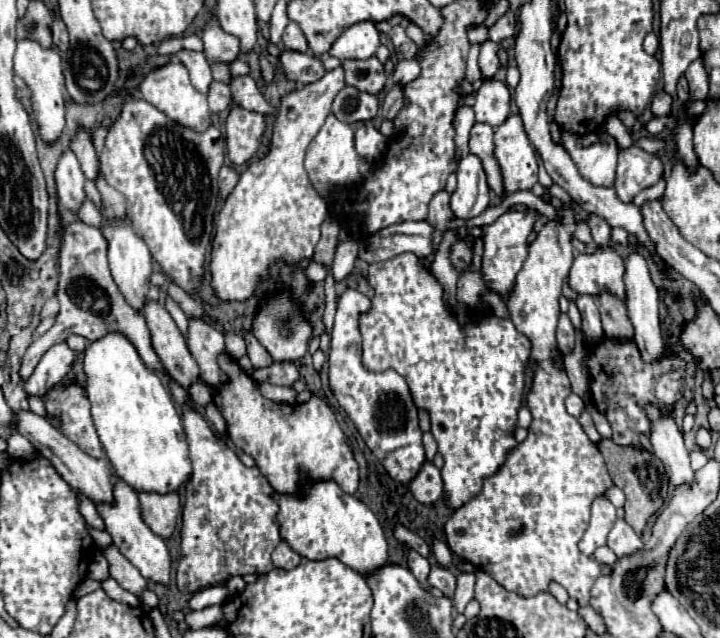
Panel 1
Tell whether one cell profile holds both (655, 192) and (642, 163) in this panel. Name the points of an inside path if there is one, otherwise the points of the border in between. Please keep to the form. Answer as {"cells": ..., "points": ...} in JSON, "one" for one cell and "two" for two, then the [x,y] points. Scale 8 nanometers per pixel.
{"cells":"two","points":[[632,202],[636,195],[638,195],[644,189],[656,185],[658,181],[660,181],[660,179],[663,177]]}

